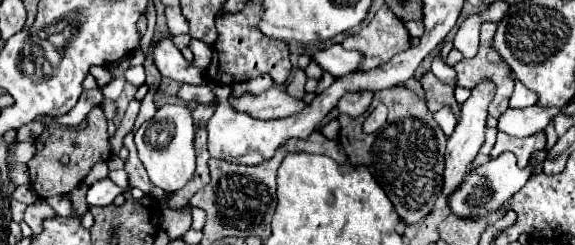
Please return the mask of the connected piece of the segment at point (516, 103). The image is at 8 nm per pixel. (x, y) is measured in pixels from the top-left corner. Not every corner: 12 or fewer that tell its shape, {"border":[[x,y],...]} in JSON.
{"border":[[517,82],[509,102],[511,108],[527,108],[537,102],[537,94]]}

